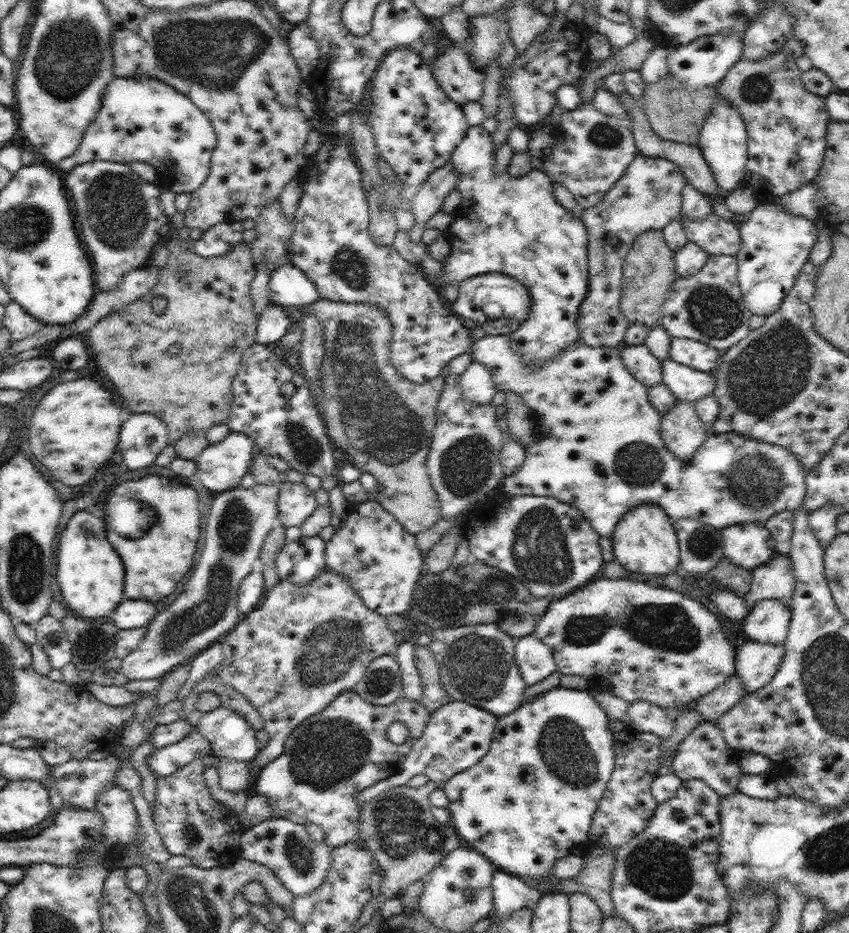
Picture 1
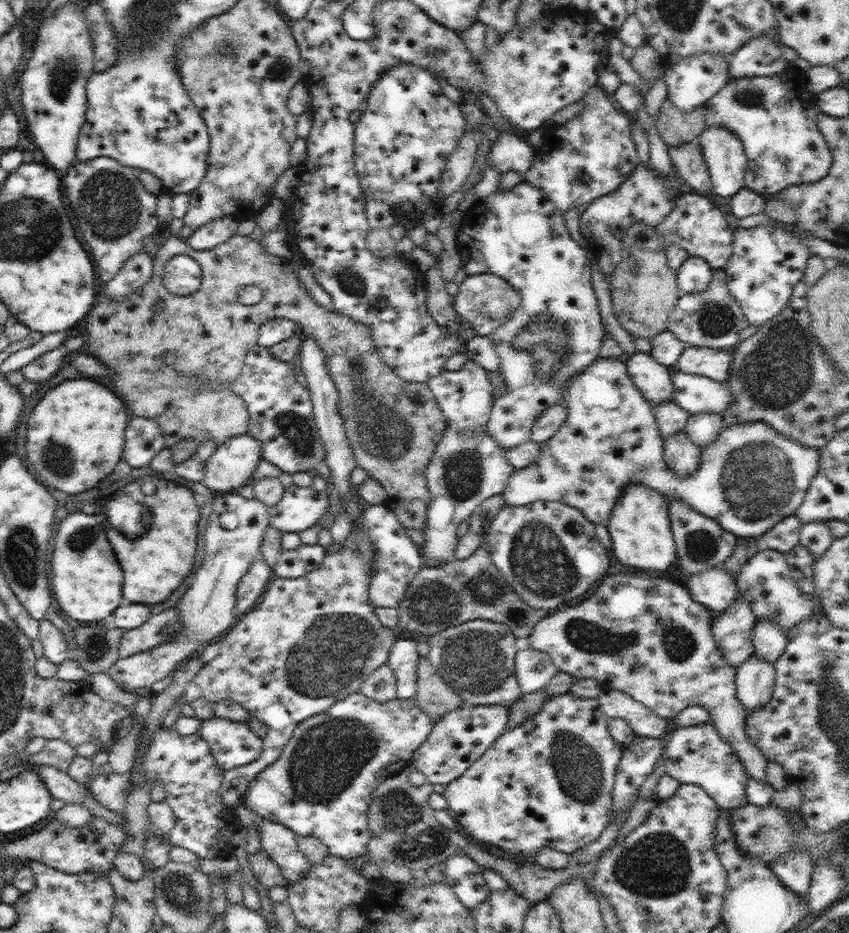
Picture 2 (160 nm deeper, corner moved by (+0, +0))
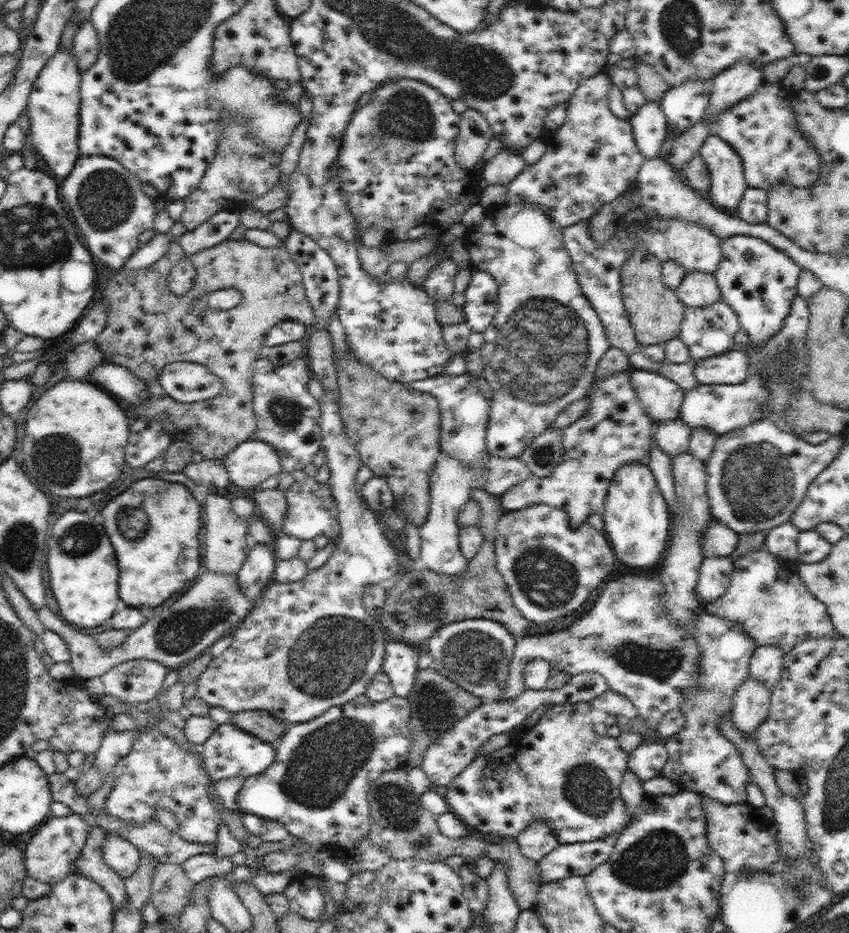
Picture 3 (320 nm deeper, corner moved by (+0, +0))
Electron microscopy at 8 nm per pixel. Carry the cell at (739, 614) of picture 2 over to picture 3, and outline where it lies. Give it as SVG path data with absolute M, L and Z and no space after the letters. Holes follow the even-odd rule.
M702 611L695 622L695 641L701 650L699 660L699 677L697 689L688 691L681 700L679 709L685 714L684 729L664 742L667 752L666 765L661 771L663 778L674 780L678 786L688 791L696 791L698 794L706 794L708 798L720 802L720 804L740 805L747 801L747 786L750 783L750 772L745 766L740 752L736 746L722 734L720 730L721 720L727 712L731 712L732 697L739 686L748 678L749 660L757 648L755 641L745 633L739 622L730 622L725 618L714 616L707 611Z

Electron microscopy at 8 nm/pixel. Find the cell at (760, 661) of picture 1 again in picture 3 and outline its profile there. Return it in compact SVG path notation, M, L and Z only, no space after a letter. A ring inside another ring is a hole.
M749 674L732 697L733 725L744 735L754 738L760 723L767 719L770 705L771 690Z

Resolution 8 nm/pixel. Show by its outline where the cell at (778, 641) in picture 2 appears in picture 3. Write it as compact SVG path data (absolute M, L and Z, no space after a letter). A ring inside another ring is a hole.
M758 646L749 660L749 674L772 690L781 677L784 657L779 646Z

